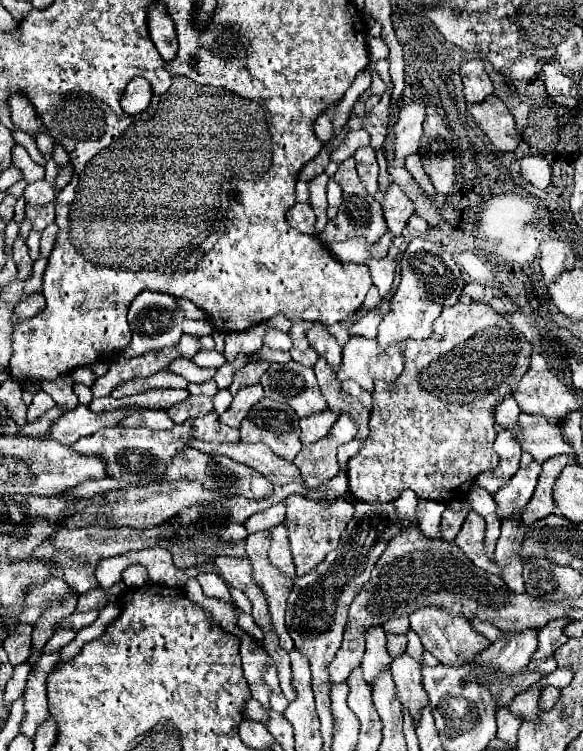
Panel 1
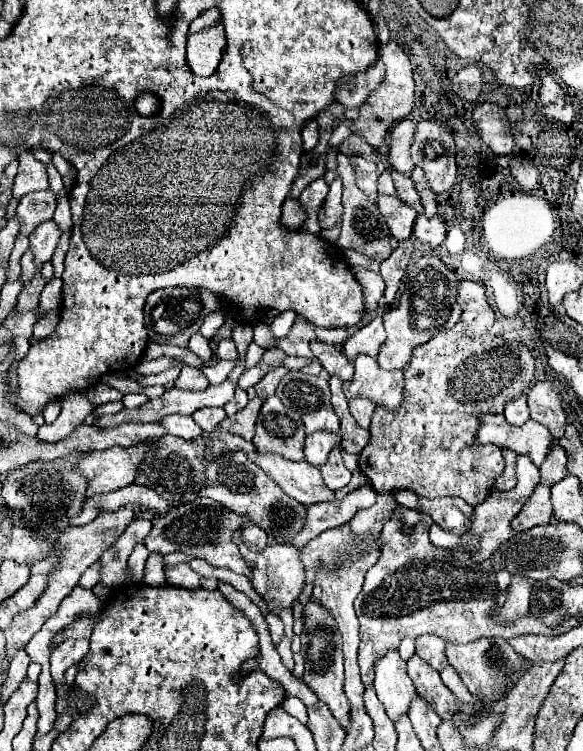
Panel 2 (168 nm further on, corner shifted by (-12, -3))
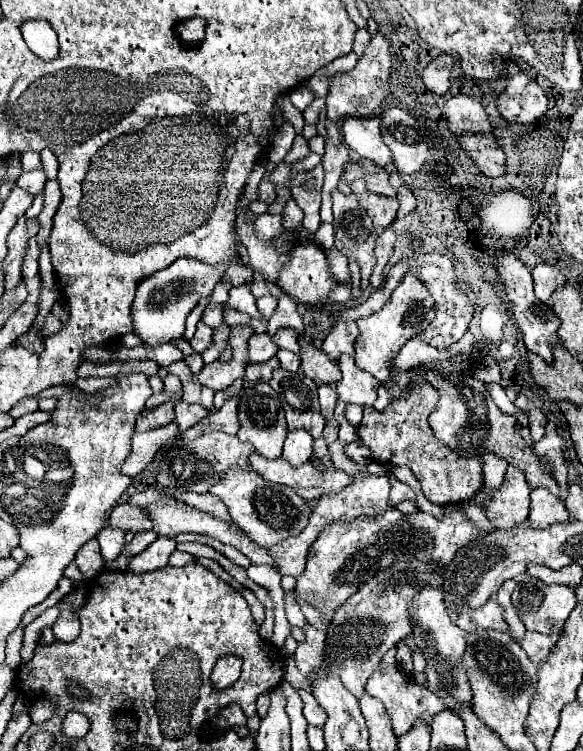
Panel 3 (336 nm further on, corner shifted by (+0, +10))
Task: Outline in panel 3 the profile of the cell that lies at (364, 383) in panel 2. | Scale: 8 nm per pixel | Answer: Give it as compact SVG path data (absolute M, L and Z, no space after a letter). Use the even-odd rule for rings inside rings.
M344 355L338 359L338 367L342 371L342 379L336 383L336 393L340 401L356 403L356 405L374 405L376 391L382 385L370 373L364 373L356 367L352 355Z

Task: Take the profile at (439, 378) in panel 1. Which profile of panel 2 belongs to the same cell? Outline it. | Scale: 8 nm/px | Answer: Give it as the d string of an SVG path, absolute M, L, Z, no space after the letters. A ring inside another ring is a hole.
M476 294L468 310L460 308L460 318L448 330L434 336L428 344L420 346L408 370L404 372L406 388L404 402L394 410L386 412L376 408L370 424L370 442L358 456L360 470L370 480L376 492L394 492L408 488L426 498L458 496L470 506L478 506L490 494L494 480L504 470L504 458L498 446L476 446L474 434L480 424L480 414L500 414L508 400L522 396L524 388L534 376L534 354L524 346L524 322L528 322L528 312L518 310L518 326L512 326L512 312L500 308L502 296Z

